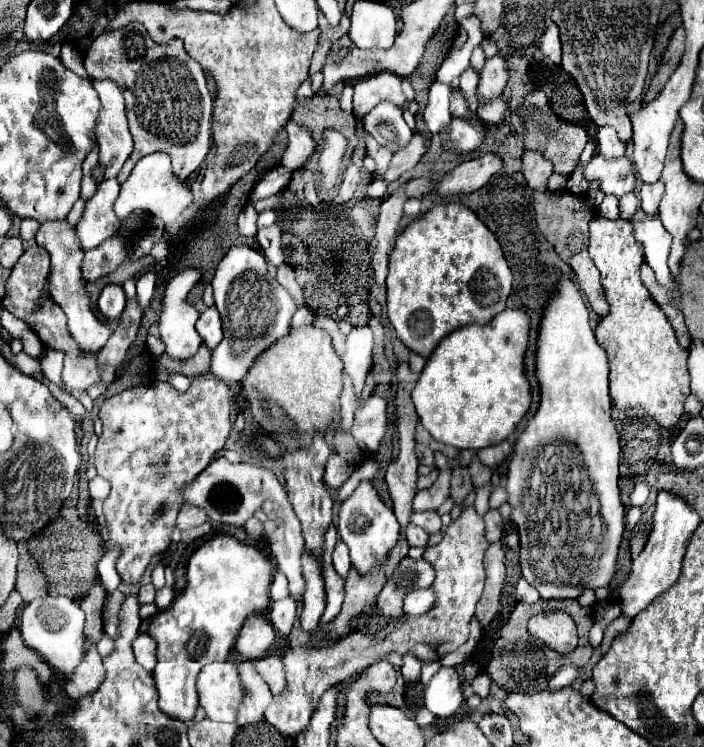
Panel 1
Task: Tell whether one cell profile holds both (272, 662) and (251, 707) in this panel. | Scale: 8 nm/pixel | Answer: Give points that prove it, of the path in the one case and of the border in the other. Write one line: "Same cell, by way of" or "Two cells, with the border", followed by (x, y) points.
Two cells, with the border (253, 662), (254, 668), (257, 670), (257, 673), (261, 675), (261, 677), (265, 680), (265, 683), (267, 683), (270, 689)

